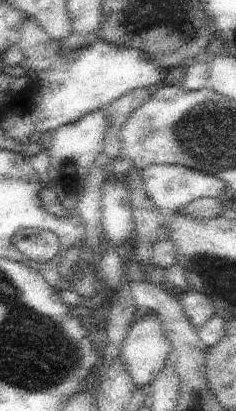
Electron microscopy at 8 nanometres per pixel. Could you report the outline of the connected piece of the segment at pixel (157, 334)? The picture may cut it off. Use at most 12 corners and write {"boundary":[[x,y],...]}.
{"boundary":[[156,313],[133,321],[121,357],[136,388],[173,348]]}

